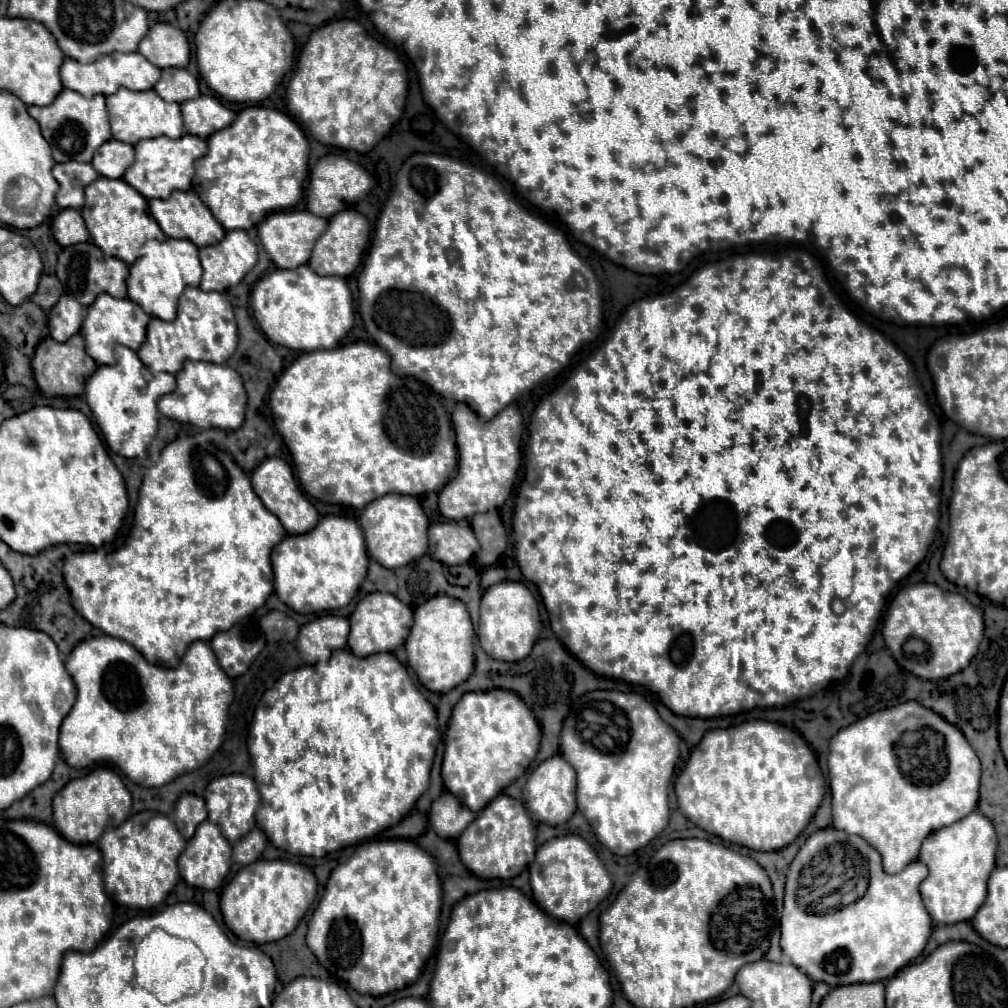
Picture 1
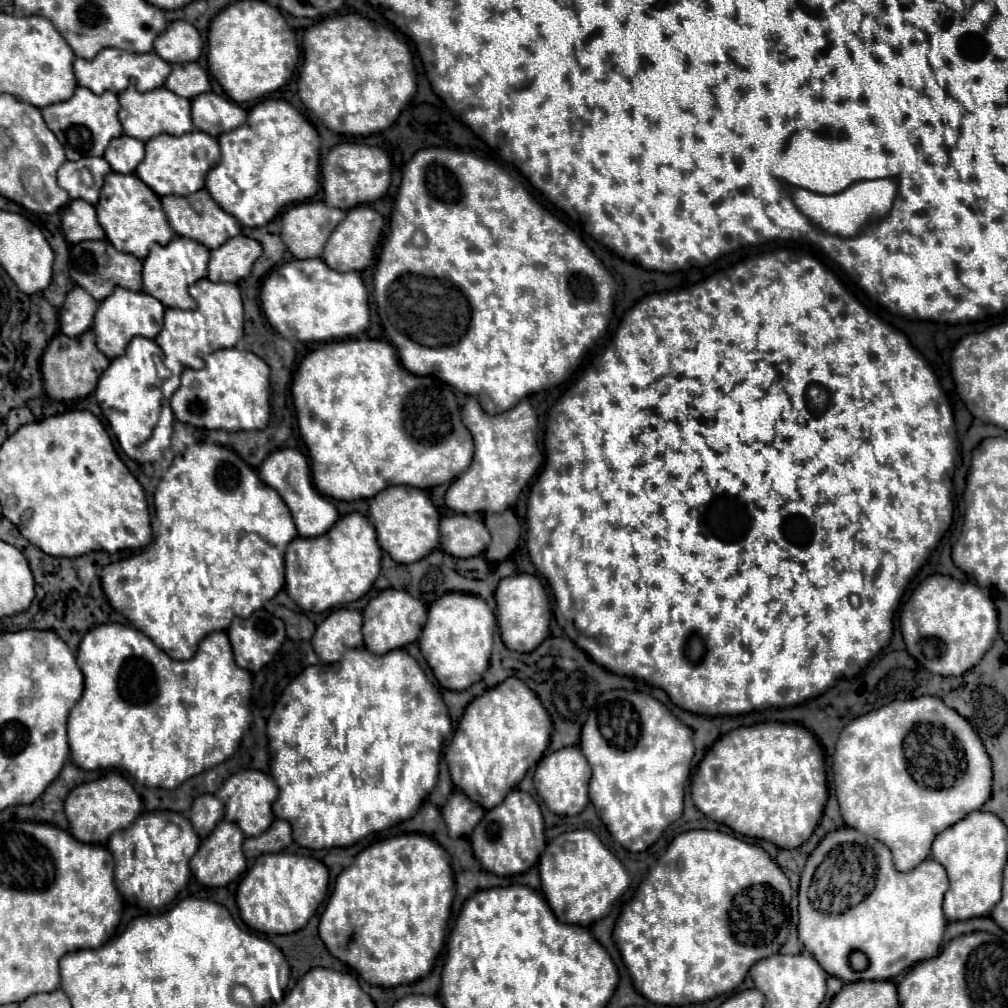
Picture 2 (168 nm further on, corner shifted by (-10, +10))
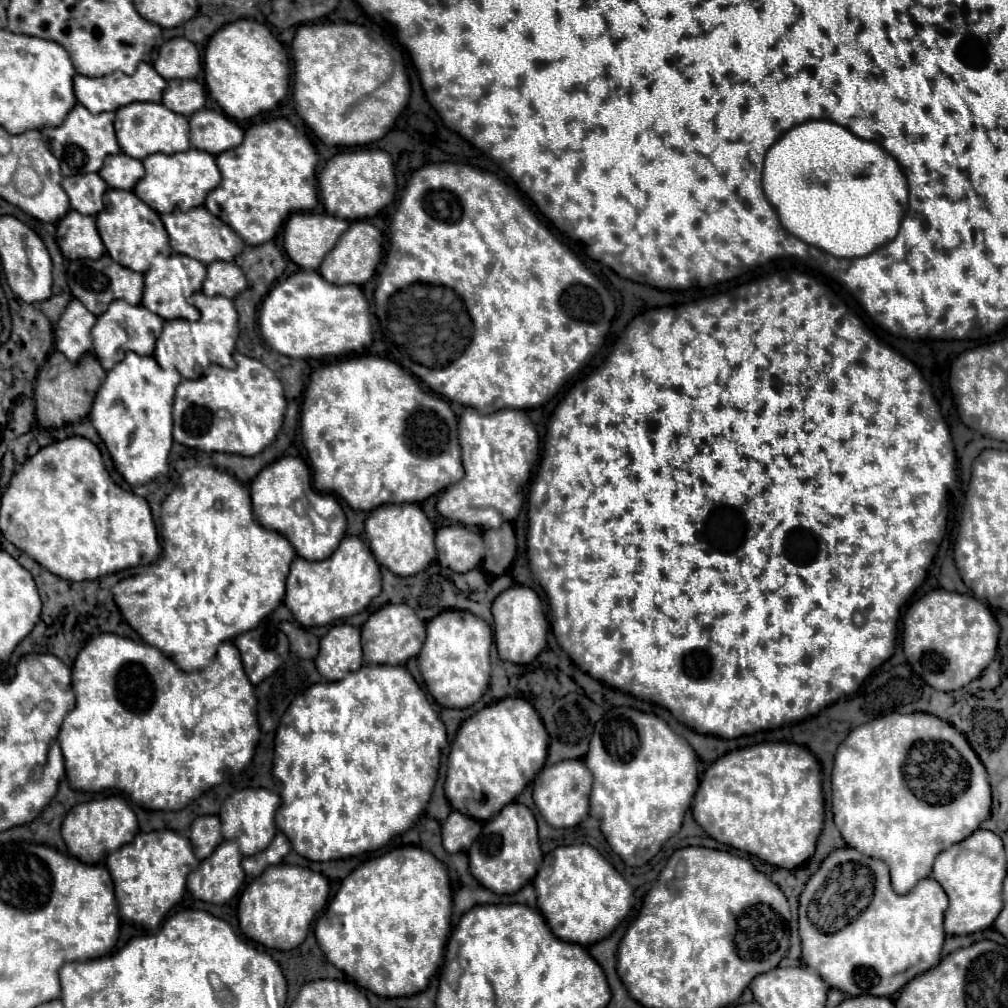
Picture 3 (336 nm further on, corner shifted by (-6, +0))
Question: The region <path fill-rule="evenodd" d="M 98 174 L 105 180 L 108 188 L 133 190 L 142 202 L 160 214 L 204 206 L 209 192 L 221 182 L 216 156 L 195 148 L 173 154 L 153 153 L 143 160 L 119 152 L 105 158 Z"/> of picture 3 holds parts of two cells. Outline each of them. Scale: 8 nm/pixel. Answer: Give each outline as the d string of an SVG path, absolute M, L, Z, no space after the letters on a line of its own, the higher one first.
M190 148L173 154L153 153L142 162L145 175L137 181L133 192L142 202L160 214L173 210L188 211L193 207L204 206L209 192L221 182L216 156L210 155L207 151Z
M119 152L105 158L98 174L105 180L108 188L131 191L137 181L145 175L145 168L142 160Z

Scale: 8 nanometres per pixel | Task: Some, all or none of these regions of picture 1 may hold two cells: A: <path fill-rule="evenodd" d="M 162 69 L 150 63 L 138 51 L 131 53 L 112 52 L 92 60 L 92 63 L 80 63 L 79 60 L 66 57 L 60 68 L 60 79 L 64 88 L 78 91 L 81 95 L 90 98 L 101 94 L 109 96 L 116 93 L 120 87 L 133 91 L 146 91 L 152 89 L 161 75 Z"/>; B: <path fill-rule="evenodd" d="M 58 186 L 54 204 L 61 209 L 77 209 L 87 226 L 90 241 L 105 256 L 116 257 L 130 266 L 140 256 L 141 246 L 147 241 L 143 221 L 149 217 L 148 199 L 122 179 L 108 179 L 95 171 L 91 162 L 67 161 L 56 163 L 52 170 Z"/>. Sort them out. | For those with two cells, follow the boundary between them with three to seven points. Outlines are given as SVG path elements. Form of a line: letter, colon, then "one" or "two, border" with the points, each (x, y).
A: one
B: two, border (100, 176), (83, 189), (83, 204), (80, 209)

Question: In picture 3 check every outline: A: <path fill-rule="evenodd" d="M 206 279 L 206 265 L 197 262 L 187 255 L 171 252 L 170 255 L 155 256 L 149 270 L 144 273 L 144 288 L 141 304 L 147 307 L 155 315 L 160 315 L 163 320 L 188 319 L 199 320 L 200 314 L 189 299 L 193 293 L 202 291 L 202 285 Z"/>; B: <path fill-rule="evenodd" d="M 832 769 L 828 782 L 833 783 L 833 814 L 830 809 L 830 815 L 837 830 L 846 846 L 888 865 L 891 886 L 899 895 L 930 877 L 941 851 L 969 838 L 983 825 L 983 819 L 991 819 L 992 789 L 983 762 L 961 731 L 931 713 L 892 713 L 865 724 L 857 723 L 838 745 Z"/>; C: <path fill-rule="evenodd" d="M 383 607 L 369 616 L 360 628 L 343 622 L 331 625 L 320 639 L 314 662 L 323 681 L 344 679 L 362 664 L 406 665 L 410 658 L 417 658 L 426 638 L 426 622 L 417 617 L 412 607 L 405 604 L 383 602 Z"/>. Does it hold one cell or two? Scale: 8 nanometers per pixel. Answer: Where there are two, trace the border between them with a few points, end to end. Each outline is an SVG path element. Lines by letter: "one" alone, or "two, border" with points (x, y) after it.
A: one
B: one
C: two, border (360, 628), (361, 652), (365, 662)

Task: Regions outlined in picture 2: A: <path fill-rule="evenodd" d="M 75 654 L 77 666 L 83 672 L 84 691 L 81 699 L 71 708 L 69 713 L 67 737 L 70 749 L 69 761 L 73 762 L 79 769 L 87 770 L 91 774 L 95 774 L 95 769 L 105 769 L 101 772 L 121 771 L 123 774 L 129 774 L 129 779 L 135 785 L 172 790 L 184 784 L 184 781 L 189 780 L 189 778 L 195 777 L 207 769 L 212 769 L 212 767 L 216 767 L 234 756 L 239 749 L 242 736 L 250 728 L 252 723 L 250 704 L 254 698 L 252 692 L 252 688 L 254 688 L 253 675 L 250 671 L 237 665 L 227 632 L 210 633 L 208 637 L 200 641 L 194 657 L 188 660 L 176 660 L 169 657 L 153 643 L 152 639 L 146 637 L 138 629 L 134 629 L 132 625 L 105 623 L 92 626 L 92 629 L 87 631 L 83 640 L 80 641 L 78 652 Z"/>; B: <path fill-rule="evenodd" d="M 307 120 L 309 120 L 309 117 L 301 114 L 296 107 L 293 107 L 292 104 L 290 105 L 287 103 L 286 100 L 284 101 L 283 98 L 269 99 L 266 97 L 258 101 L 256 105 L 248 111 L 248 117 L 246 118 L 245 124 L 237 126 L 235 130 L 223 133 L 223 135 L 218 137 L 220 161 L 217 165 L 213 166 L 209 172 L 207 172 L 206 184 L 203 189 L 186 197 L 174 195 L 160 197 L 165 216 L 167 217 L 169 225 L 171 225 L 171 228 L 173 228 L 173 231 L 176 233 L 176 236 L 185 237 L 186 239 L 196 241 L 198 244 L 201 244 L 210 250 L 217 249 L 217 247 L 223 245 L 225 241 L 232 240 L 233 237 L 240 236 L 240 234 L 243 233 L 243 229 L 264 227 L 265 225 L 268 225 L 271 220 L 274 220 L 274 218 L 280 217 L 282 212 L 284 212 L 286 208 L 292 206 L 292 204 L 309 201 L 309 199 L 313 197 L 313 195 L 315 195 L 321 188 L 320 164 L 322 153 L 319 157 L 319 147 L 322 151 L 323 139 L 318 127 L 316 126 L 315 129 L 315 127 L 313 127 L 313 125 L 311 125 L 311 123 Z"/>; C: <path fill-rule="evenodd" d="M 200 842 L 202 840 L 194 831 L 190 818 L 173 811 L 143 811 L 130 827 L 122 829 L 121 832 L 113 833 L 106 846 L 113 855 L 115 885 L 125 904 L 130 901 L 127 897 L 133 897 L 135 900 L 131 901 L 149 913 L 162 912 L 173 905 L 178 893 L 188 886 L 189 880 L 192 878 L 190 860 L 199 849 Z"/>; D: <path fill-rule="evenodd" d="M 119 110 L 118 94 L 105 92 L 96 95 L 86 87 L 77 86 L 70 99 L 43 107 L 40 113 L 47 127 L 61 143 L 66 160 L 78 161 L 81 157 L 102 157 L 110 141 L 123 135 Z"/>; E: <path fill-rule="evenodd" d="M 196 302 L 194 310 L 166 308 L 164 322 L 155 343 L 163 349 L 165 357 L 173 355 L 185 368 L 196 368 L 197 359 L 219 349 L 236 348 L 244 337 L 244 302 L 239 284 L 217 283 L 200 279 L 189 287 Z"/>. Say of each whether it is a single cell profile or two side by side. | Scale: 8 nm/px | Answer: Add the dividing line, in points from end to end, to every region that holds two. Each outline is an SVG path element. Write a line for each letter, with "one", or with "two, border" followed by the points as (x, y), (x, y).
A: one
B: two, border (203, 188), (223, 209), (243, 228)
C: one
D: one
E: one

